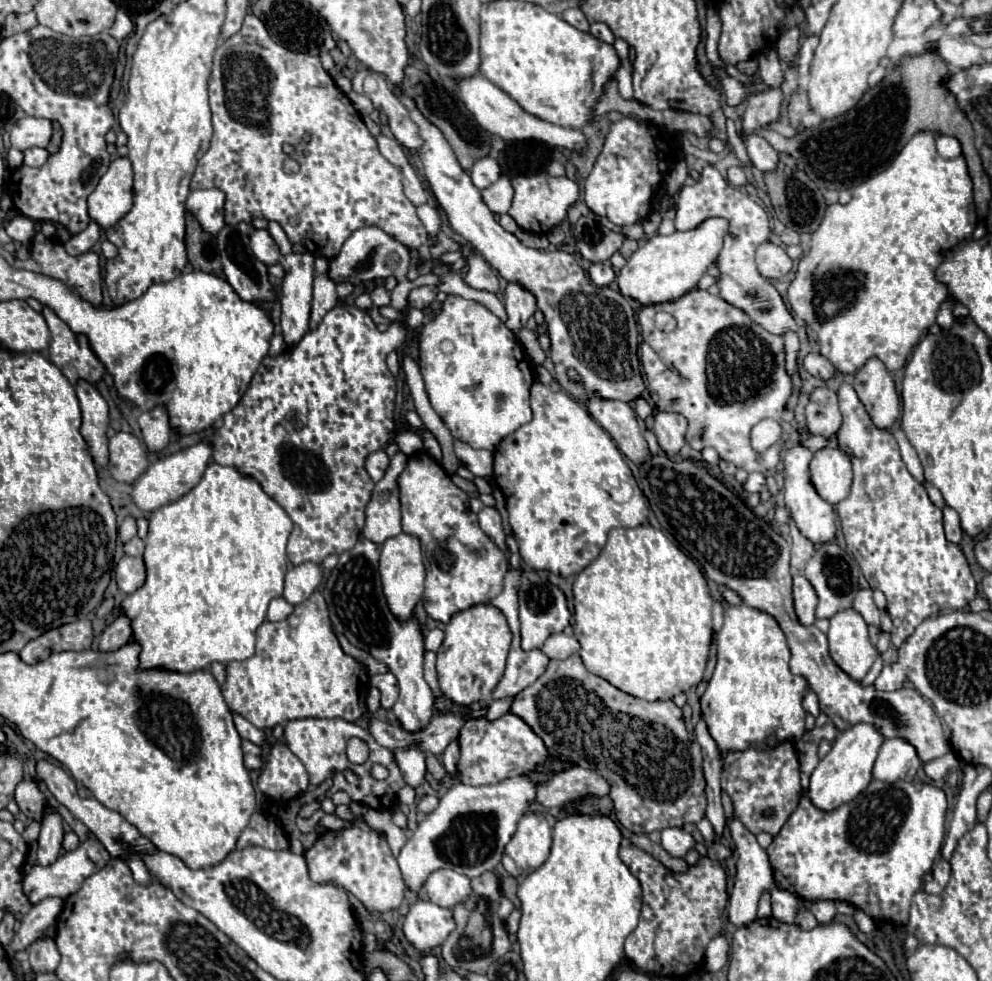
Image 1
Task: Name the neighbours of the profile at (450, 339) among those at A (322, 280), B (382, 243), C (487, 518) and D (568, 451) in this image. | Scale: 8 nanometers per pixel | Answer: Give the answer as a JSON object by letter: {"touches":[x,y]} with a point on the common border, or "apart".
{"A":"apart","B":"apart","C":"apart","D":{"touches":[525,423]}}

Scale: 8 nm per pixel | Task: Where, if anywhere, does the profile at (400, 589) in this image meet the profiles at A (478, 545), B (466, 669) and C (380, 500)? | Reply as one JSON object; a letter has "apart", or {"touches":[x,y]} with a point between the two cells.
{"A":{"touches":[423,558]},"B":"apart","C":{"touches":[390,537]}}

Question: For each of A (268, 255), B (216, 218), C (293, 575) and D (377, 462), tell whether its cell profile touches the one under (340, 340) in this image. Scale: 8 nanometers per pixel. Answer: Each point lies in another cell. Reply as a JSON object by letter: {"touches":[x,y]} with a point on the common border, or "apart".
{"A":"apart","B":"apart","C":{"touches":[305,561]},"D":{"touches":[366,468]}}

